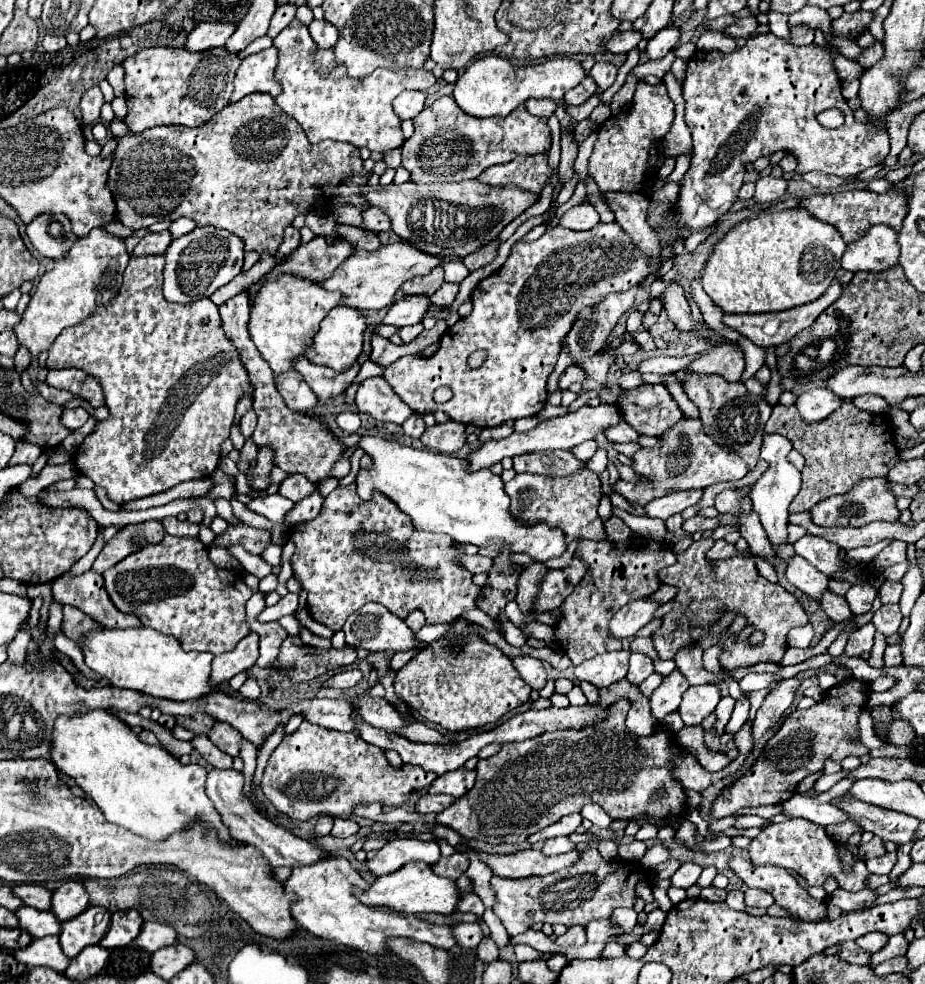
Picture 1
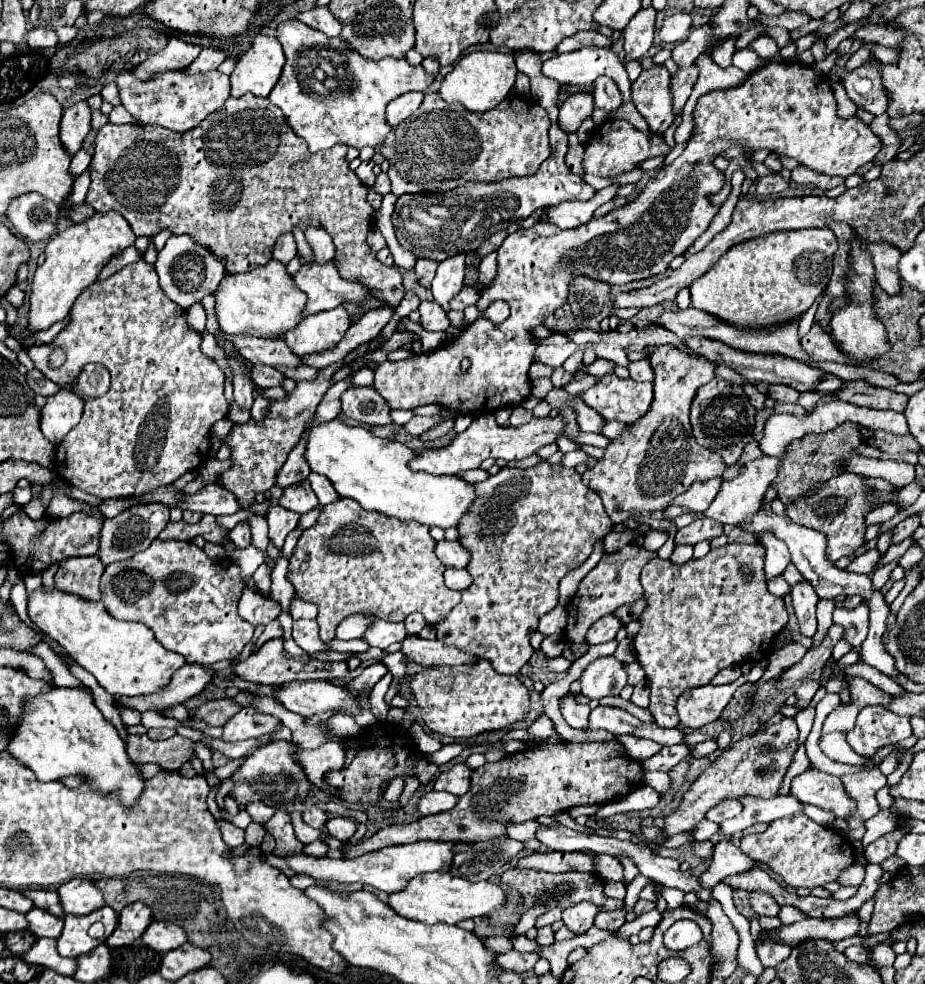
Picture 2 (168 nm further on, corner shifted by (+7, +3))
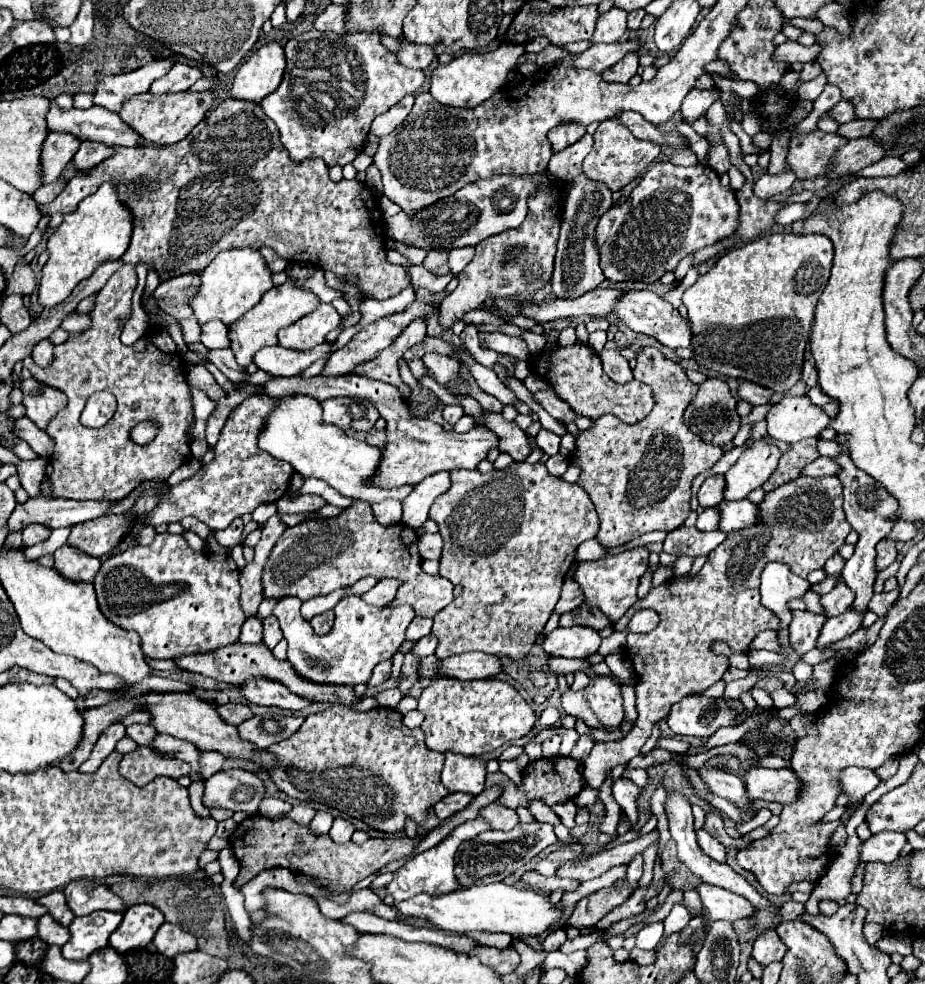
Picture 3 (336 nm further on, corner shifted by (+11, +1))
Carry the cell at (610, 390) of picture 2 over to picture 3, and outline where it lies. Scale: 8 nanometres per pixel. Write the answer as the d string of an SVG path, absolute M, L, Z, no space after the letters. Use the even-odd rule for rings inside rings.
M574 343L568 347L558 345L552 353L540 353L536 359L530 359L530 369L538 377L546 379L554 393L570 405L570 409L576 415L584 415L588 419L598 419L604 413L616 415L620 421L634 425L640 419L644 419L652 407L654 407L654 395L652 389L640 381L628 381L624 385L614 383L602 369L600 357L588 343Z

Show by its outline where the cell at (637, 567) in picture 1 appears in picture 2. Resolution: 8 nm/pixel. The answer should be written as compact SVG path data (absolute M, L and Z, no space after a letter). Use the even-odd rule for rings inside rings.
M626 545L616 553L606 553L600 563L582 579L574 599L568 605L568 625L564 629L564 639L570 643L586 645L584 633L588 633L588 627L592 627L592 623L596 623L608 613L614 613L620 605L640 599L644 595L640 583L640 569L654 557L656 553L644 549L642 545Z

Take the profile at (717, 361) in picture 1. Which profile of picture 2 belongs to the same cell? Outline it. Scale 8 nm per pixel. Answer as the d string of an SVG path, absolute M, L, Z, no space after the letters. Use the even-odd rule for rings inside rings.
M672 345L656 347L648 359L656 371L654 401L652 401L650 411L644 417L640 417L640 421L632 423L620 437L612 439L612 443L606 447L606 453L598 461L598 465L592 469L586 469L586 473L582 475L582 481L602 497L606 513L610 515L610 519L614 523L622 523L624 519L660 511L660 509L668 507L668 503L676 495L684 493L692 483L722 477L722 473L728 469L728 463L718 453L696 443L696 439L692 435L690 419L688 419L690 403L692 403L698 387L716 377L716 363L704 361L704 357L696 357L696 355L680 351L678 347L672 347Z

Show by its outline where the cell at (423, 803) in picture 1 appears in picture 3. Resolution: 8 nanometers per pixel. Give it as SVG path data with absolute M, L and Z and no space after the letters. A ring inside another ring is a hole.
M450 793L440 803L436 803L434 813L438 815L438 819L448 819L450 815L466 809L472 799L474 799L474 795L468 795L468 793Z

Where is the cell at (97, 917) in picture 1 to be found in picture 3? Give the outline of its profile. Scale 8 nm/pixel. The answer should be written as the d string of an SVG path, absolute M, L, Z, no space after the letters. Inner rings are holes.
M96 911L86 917L76 917L70 925L70 941L62 947L66 959L88 959L94 951L108 945L108 937L120 925L122 913Z

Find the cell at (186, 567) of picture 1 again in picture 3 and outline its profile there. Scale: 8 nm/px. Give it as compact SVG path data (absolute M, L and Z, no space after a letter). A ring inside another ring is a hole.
M160 533L146 547L132 547L110 557L92 583L106 619L126 631L136 631L144 655L152 659L174 659L232 645L246 621L238 601L240 583L234 559L198 553L182 535Z

